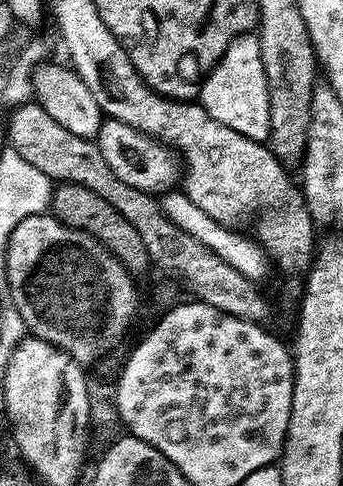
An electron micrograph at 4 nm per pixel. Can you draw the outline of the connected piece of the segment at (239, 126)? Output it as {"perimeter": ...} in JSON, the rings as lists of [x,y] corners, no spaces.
{"perimeter":[[[240,35],[231,40],[219,64],[204,79],[197,101],[217,123],[250,140],[263,143],[271,135],[269,91],[265,67],[261,63],[259,38],[255,35],[247,36]]]}

